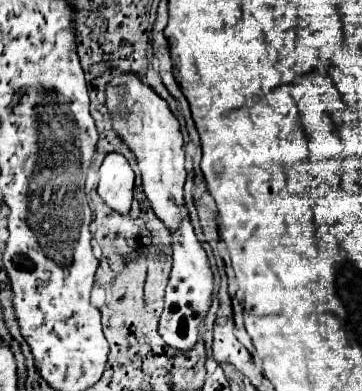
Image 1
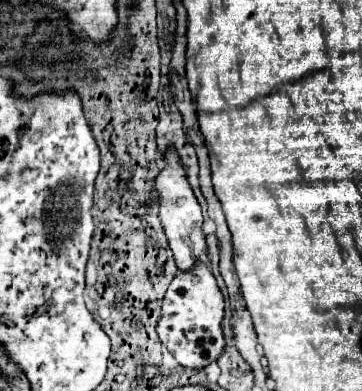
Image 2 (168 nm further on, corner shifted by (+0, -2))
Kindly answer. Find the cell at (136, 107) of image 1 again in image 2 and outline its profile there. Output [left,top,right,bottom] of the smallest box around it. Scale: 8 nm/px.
[156,149,208,271]

